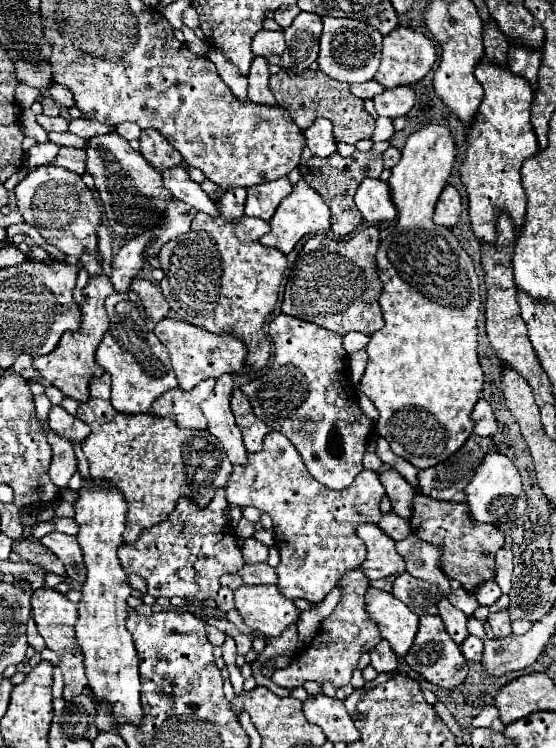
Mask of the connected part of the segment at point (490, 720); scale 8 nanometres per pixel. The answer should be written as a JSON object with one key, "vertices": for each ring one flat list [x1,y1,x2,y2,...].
{"vertices":[[495,706,483,708,483,710,479,712,479,716,473,718,471,726,473,726,473,728,491,728,491,730,495,730,495,732,503,732,503,728,505,728,505,724,503,724,501,718,499,718,499,710,497,710]]}

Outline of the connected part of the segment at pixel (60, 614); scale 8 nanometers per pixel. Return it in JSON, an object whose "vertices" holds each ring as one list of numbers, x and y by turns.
{"vertices":[[39,588,31,594,31,614,37,624,37,632,43,636,45,646,53,650,59,656,59,668,65,678,63,686,63,698,71,698,75,694,81,694,87,690,87,680,85,680,85,670,83,670,83,660,81,652,75,648,75,620,77,620,77,604,69,602,65,594,59,594,51,588]]}

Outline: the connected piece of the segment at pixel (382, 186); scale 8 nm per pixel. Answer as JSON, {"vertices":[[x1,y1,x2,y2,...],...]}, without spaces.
{"vertices":[[365,178,355,194,355,204,357,204,363,220,369,224,389,222,389,220,395,220,395,216,397,216,397,210,391,202,389,186,381,180]]}

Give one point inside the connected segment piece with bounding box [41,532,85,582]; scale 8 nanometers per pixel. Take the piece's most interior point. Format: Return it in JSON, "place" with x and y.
{"place":[65,547]}

